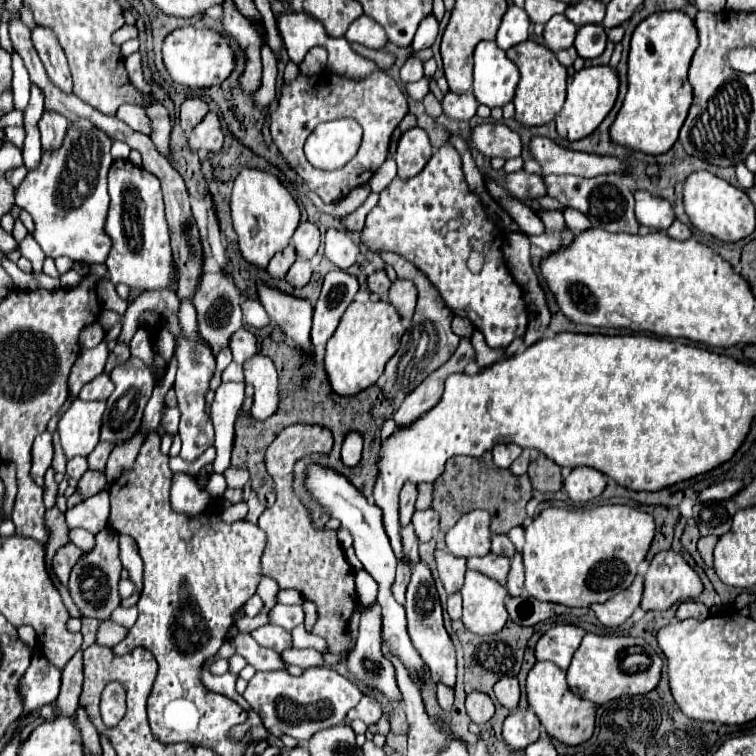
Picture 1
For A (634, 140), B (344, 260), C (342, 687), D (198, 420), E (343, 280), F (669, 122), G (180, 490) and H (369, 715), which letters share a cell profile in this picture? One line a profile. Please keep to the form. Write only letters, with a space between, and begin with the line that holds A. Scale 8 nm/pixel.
A F
B
C
D
E
G
H

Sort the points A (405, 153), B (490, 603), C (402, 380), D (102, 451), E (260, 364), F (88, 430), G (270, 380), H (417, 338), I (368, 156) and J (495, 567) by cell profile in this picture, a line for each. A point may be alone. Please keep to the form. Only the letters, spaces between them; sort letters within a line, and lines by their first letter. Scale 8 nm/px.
A
B
C H
D
E G
F
I
J

